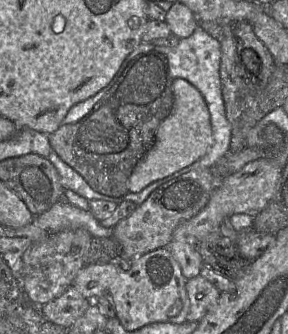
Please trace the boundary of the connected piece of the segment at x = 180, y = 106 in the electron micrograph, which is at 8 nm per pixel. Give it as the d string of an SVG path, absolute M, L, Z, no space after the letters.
M182 78L173 79L172 91L174 96L172 110L159 125L153 146L138 162L129 178L128 188L132 193L138 193L152 182L194 163L213 145L210 114L200 91Z

